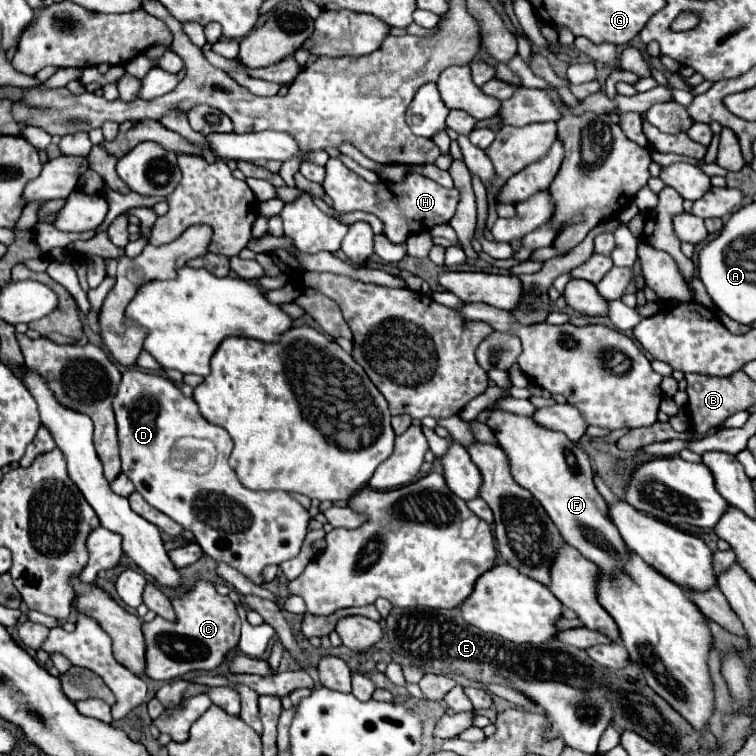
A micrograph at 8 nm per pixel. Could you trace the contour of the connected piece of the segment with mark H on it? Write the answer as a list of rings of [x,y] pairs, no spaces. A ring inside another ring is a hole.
[[[330,158],[326,162],[326,178],[324,178],[324,190],[332,198],[334,208],[338,212],[352,212],[352,210],[364,210],[376,214],[384,222],[384,234],[388,240],[400,244],[406,242],[408,234],[430,230],[438,222],[448,222],[458,206],[460,190],[458,188],[444,188],[438,182],[422,176],[422,174],[408,174],[399,183],[381,181],[378,184],[366,182],[362,176],[346,168],[338,158]]]

